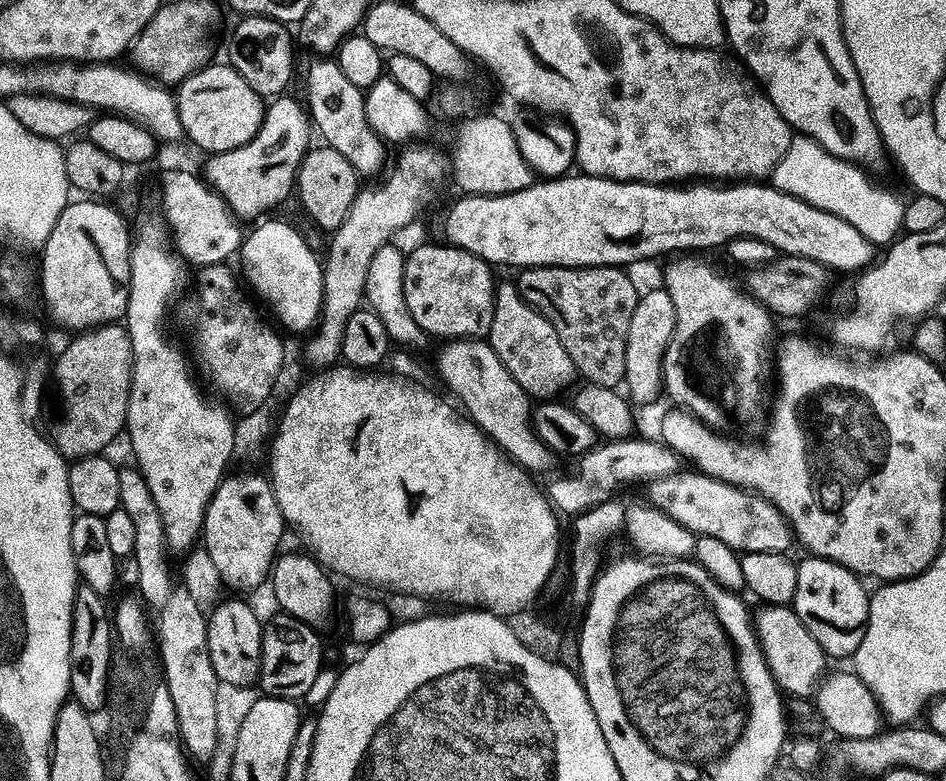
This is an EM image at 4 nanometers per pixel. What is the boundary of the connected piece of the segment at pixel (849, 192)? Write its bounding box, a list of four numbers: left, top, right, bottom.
[772,135,907,248]

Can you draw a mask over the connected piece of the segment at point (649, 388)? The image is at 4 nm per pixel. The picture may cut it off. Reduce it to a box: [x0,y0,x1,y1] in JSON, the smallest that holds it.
[624,291,675,405]

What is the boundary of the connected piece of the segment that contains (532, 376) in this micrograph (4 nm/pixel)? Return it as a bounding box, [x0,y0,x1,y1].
[486,283,578,402]

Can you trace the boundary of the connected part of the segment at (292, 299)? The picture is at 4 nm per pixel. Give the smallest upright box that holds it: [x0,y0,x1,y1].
[239,219,324,334]

